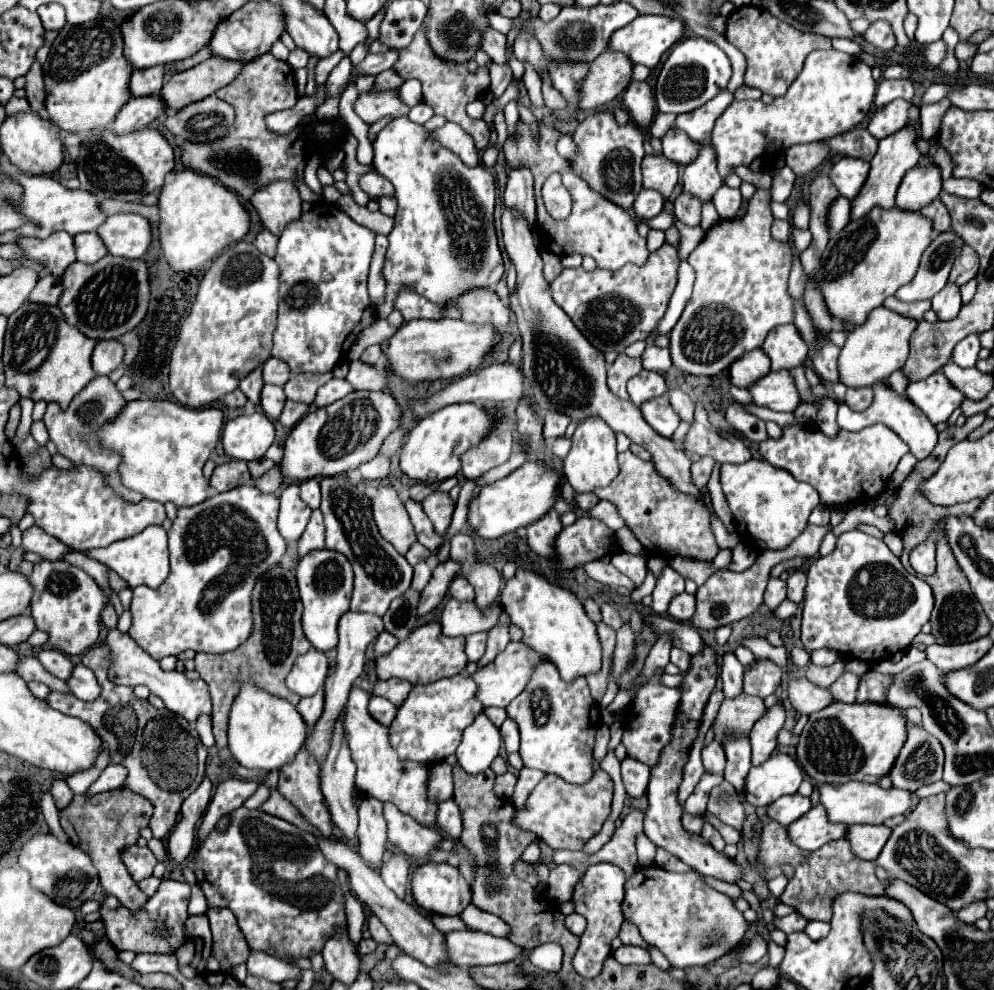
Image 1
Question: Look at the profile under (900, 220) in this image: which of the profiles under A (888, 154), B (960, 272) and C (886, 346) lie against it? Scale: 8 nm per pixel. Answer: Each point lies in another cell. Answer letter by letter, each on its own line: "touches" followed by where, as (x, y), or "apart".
A: touches (872, 208)
B: apart
C: touches (868, 316)

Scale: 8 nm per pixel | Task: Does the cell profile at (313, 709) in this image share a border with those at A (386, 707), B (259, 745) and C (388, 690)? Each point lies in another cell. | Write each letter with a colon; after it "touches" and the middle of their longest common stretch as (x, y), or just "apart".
A: apart
B: touches (301, 717)
C: apart

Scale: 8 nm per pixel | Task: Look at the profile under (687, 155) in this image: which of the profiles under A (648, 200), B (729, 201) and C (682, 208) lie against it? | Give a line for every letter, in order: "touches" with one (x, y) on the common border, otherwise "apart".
A: apart
B: apart
C: apart

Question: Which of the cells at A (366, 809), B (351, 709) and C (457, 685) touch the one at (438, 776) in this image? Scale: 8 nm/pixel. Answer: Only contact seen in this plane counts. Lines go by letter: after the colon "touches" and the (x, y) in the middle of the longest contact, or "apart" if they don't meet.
A: apart
B: touches (427, 793)
C: touches (437, 763)

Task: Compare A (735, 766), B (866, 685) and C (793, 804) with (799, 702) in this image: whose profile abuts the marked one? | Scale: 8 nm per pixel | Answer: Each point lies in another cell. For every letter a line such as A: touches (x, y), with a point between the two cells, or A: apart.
A: apart
B: apart
C: apart

